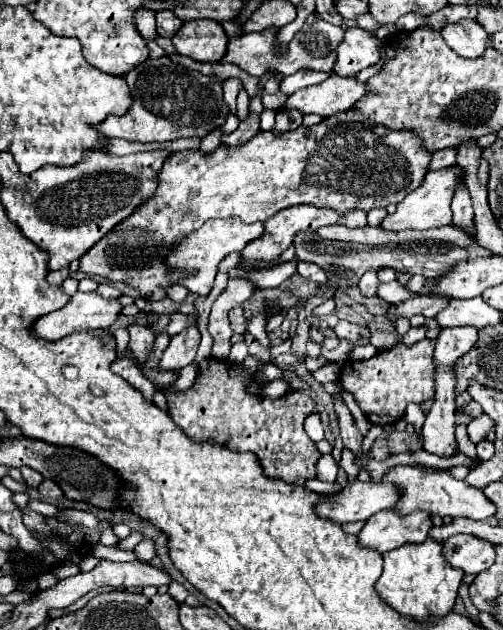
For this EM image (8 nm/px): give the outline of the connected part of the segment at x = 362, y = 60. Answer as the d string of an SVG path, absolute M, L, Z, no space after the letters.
M352 27L346 31L344 41L338 47L338 61L334 65L334 73L342 77L352 77L358 71L376 65L380 61L380 39L372 37L368 31L360 27Z

